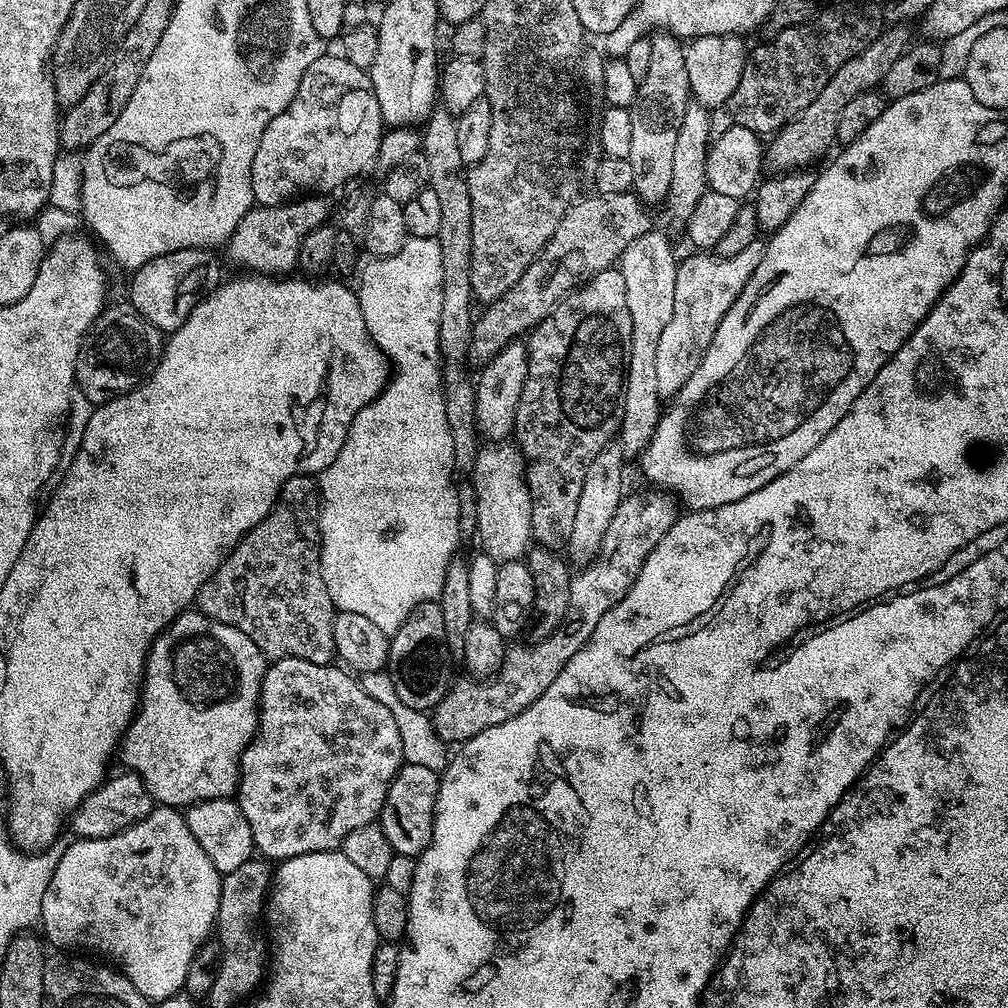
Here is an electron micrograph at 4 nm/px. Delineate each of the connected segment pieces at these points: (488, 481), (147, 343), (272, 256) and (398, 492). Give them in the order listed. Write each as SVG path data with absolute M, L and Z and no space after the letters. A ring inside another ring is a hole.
M492 442L481 447L477 454L470 481L476 488L477 498L477 531L483 555L495 560L497 565L511 564L527 553L532 539L532 499L526 479L526 461L524 453L512 442Z
M131 303L105 307L80 343L75 382L79 395L81 392L89 400L89 405L99 406L132 392L152 375L156 363L164 355L165 343L160 329L146 322Z
M308 194L277 206L253 206L236 223L236 228L226 241L228 260L249 273L273 278L283 277L300 262L300 247L315 228L329 223L334 204L324 194Z
M431 236L430 238L409 238L408 241L402 246L402 250L398 250L398 254L390 254L389 256L381 256L379 258L372 258L367 261L369 264L365 266L359 273L360 288L358 287L358 299L360 302L360 309L362 310L362 318L366 322L366 330L370 334L370 338L377 344L384 353L385 357L390 361L391 367L394 371L391 373L390 379L385 384L384 389L376 396L372 403L362 406L362 410L358 410L358 414L354 414L354 422L350 422L350 430L346 434L346 442L342 442L342 450L338 450L338 458L334 458L334 462L330 462L330 466L326 466L326 470L319 473L318 483L320 485L320 565L322 566L322 578L326 582L326 590L330 590L330 598L332 603L336 605L337 609L342 612L353 612L354 614L362 614L362 618L370 618L370 622L374 622L374 626L378 626L378 630L387 632L389 634L396 632L398 626L402 626L402 622L406 622L406 618L414 610L414 606L418 606L427 600L436 600L442 590L442 582L446 578L446 566L457 555L456 543L462 539L462 533L459 528L459 498L457 496L457 481L454 479L453 472L455 470L455 454L454 454L454 438L451 437L450 423L447 422L446 406L444 405L445 389L442 387L442 355L439 346L439 320L442 314L443 302L443 260L442 250L440 249L437 237Z

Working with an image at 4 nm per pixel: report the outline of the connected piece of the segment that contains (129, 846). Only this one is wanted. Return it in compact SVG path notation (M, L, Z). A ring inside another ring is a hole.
M156 806L142 822L118 834L97 840L77 839L72 843L76 844L61 851L54 878L50 878L50 886L46 886L46 898L42 898L40 924L46 940L48 935L47 943L57 944L60 950L85 948L88 954L105 952L107 959L150 1002L176 995L183 989L186 970L190 970L196 951L213 931L220 909L222 879L222 873L190 832L185 813Z

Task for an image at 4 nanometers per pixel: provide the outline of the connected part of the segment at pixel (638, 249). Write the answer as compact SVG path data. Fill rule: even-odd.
M659 230L642 234L623 252L618 261L622 278L626 278L626 310L630 310L630 358L624 387L624 414L620 421L618 443L625 457L636 458L647 448L660 421L662 397L658 394L658 341L662 329L674 314L674 282L678 255Z

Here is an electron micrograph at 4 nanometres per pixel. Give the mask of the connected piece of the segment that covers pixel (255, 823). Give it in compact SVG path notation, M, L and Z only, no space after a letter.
M282 658L264 669L256 732L240 759L238 803L250 822L255 851L269 861L339 849L348 834L379 817L390 782L405 763L402 734L398 734L398 722L386 710L384 700L375 700L355 675L336 667Z

